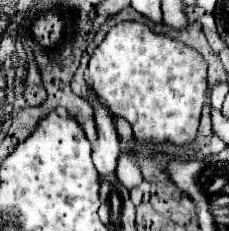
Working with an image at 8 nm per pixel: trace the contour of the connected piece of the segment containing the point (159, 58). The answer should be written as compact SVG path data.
M141 22L115 24L89 60L89 82L93 90L115 116L121 116L131 124L133 134L143 144L149 140L153 142L171 140L173 144L189 144L195 138L201 108L205 102L205 76L207 64L193 48L167 36L153 34L149 26Z

